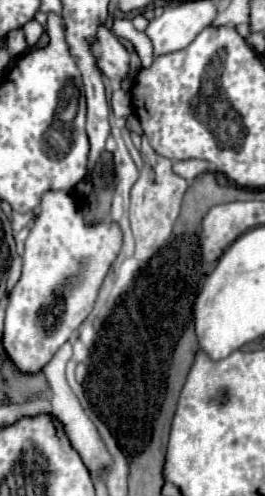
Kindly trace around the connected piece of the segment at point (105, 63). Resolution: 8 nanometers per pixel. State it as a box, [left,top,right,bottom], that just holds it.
[95,26,129,82]

